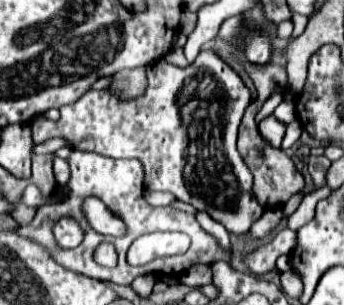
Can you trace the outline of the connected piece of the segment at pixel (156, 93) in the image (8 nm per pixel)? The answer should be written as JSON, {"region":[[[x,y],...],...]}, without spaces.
{"region":[[[200,51],[196,61],[186,69],[174,67],[164,59],[148,67],[148,89],[142,97],[128,103],[118,101],[118,97],[108,91],[88,91],[76,103],[60,107],[58,121],[36,121],[32,123],[34,143],[44,139],[62,137],[70,149],[94,151],[112,159],[138,159],[144,167],[144,185],[150,191],[168,191],[178,201],[190,203],[198,211],[208,213],[214,221],[222,223],[228,233],[246,233],[254,221],[264,213],[264,207],[252,195],[252,173],[240,159],[236,149],[238,125],[246,107],[250,105],[250,91],[242,79],[220,61],[214,51]]]}

